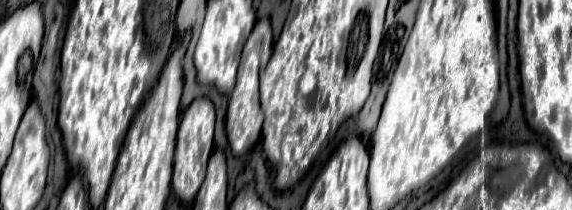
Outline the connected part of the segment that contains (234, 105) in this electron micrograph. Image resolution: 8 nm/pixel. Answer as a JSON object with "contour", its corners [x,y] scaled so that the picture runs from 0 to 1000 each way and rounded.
{"contour":[[[453,90],[425,224],[425,262],[421,262],[418,329],[414,329],[414,395],[400,462],[400,510],[397,510],[397,557],[393,557],[393,624],[397,624],[404,729],[411,748],[421,748],[453,671],[456,586],[460,586],[460,538],[453,510],[453,348],[463,329],[474,271],[474,233],[477,233],[474,110],[470,90]]]}

